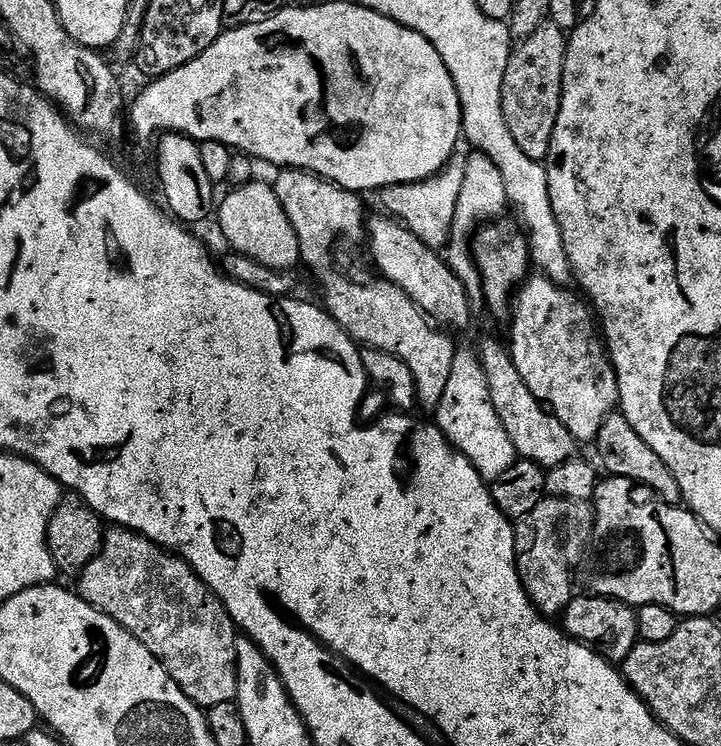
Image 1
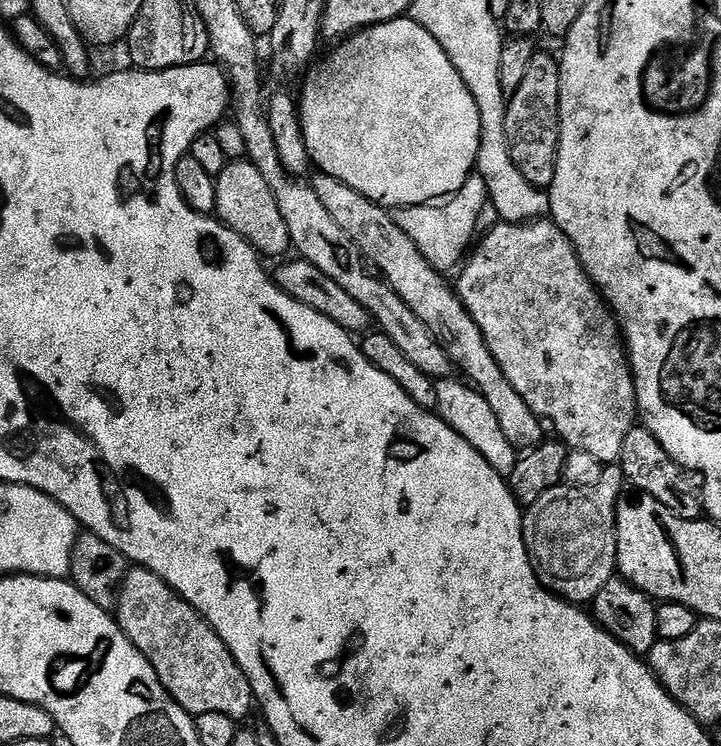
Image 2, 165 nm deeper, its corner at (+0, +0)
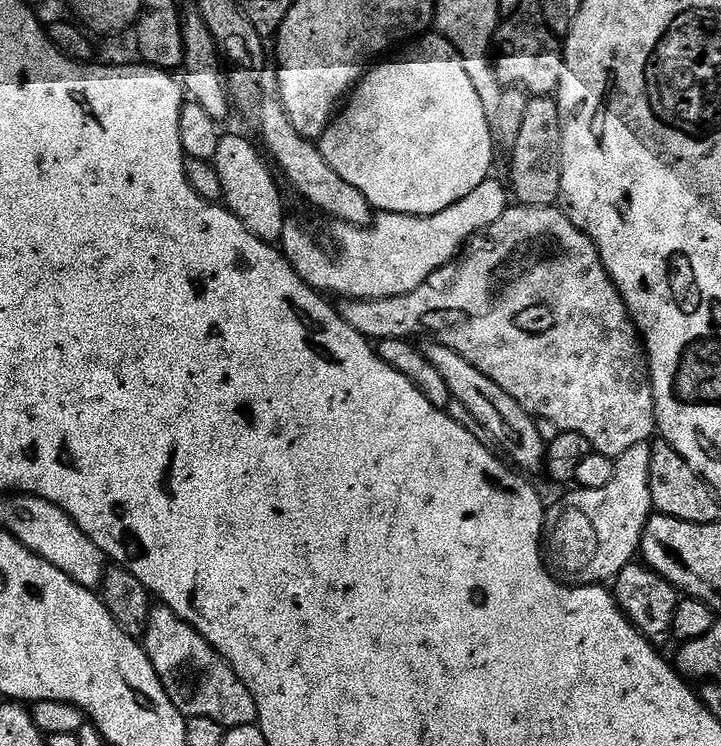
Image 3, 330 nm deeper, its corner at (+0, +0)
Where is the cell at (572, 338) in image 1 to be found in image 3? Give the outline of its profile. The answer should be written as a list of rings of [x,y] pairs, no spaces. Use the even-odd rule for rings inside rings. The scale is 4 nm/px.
[[[509,206],[505,213],[493,225],[481,232],[476,233],[466,244],[462,251],[455,259],[449,261],[448,264],[430,274],[428,280],[422,282],[416,290],[410,293],[398,294],[394,298],[380,298],[378,300],[345,300],[341,299],[338,304],[340,316],[346,322],[350,322],[350,326],[354,326],[354,330],[358,334],[362,334],[369,342],[379,342],[386,338],[398,338],[399,340],[412,340],[416,336],[428,336],[433,341],[442,346],[450,346],[450,350],[454,350],[454,354],[462,354],[462,358],[466,358],[466,362],[470,362],[470,366],[475,366],[477,370],[482,370],[482,374],[486,374],[486,378],[490,378],[490,382],[498,382],[498,386],[502,386],[502,390],[506,390],[506,394],[510,394],[510,398],[514,398],[514,402],[518,402],[527,412],[529,412],[537,421],[543,422],[545,425],[553,424],[553,429],[561,432],[573,432],[574,434],[582,434],[582,438],[586,438],[586,442],[592,444],[593,452],[601,452],[604,456],[618,458],[622,454],[626,454],[626,450],[630,450],[630,446],[638,446],[639,444],[647,444],[653,439],[654,433],[657,431],[656,426],[656,403],[654,402],[654,390],[652,389],[652,376],[648,372],[648,357],[644,350],[644,345],[640,339],[640,333],[636,330],[636,324],[632,321],[632,315],[628,312],[628,307],[624,305],[624,299],[620,297],[620,292],[616,288],[616,284],[610,278],[610,274],[606,270],[606,266],[602,262],[602,258],[598,254],[598,250],[592,245],[592,239],[589,238],[582,230],[578,230],[578,226],[574,226],[574,222],[570,222],[570,218],[565,216],[559,207],[550,208],[525,208],[523,206]]]

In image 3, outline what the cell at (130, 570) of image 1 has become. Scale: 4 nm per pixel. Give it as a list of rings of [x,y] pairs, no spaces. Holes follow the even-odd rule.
[[[163,606],[153,607],[148,630],[142,637],[142,647],[150,658],[170,702],[186,718],[214,718],[225,729],[256,724],[256,703],[246,686],[234,674],[234,670],[206,642],[198,630],[194,630],[178,614]]]

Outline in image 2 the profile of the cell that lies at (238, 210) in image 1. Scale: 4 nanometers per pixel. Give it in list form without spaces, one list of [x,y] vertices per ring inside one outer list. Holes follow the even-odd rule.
[[[245,158],[231,161],[222,170],[222,174],[215,177],[215,181],[218,194],[215,215],[220,223],[234,230],[246,243],[251,244],[261,257],[283,257],[283,252],[292,248],[290,230],[286,230],[286,222],[278,211],[278,202],[274,202],[274,194],[270,194],[266,178],[258,174],[258,170],[249,160]]]

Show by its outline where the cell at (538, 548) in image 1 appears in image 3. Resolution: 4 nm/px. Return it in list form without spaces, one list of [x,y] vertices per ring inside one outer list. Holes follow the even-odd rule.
[[[651,443],[630,446],[616,460],[614,478],[602,490],[576,486],[561,500],[547,505],[542,555],[549,573],[560,583],[603,585],[615,581],[616,575],[637,559],[644,527],[654,512],[650,498],[651,453]]]

